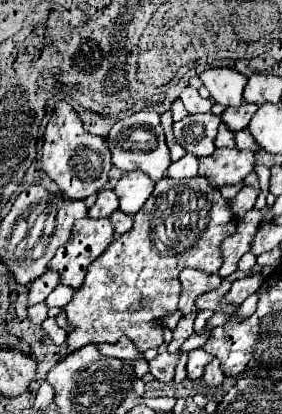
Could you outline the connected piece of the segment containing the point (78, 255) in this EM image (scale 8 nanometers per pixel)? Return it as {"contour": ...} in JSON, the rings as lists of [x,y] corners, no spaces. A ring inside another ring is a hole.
{"contour":[[[85,217],[77,221],[69,243],[57,249],[49,269],[57,269],[61,273],[63,285],[79,289],[83,285],[87,267],[101,253],[105,253],[105,249],[113,241],[115,241],[115,235],[113,235],[111,221],[97,221],[97,219]]]}

